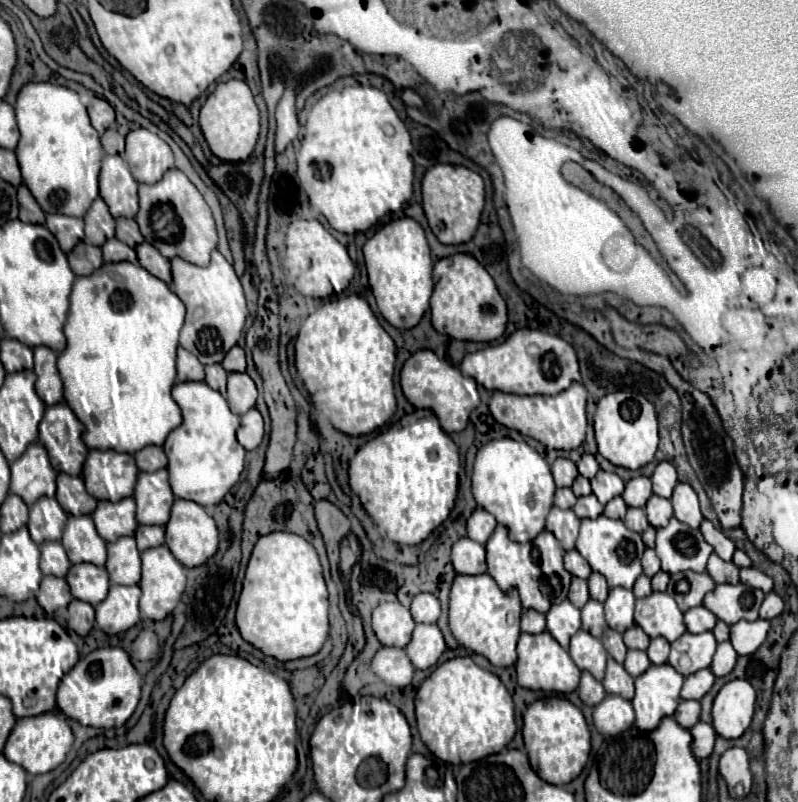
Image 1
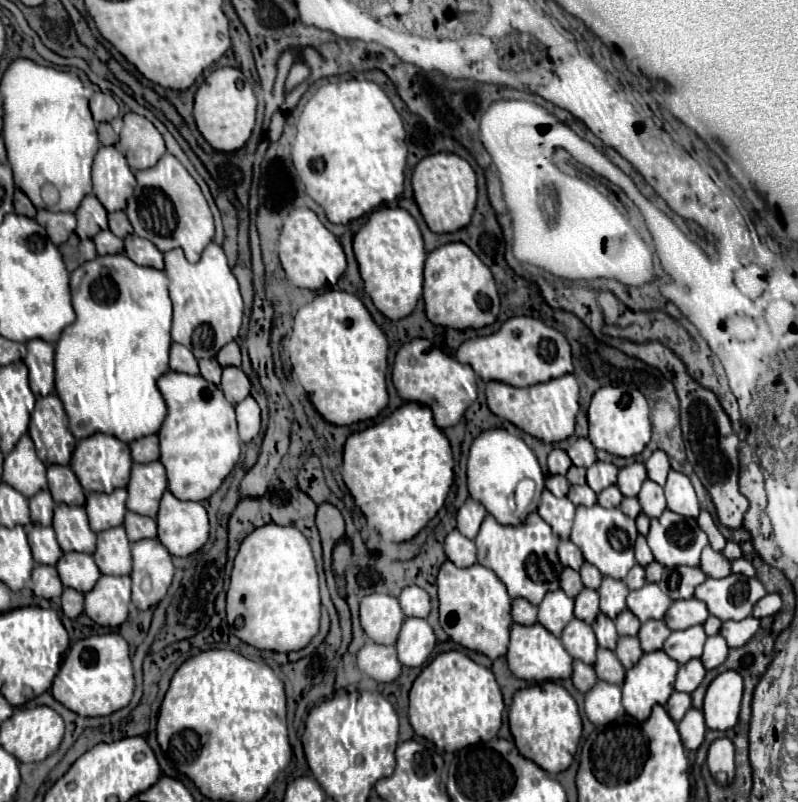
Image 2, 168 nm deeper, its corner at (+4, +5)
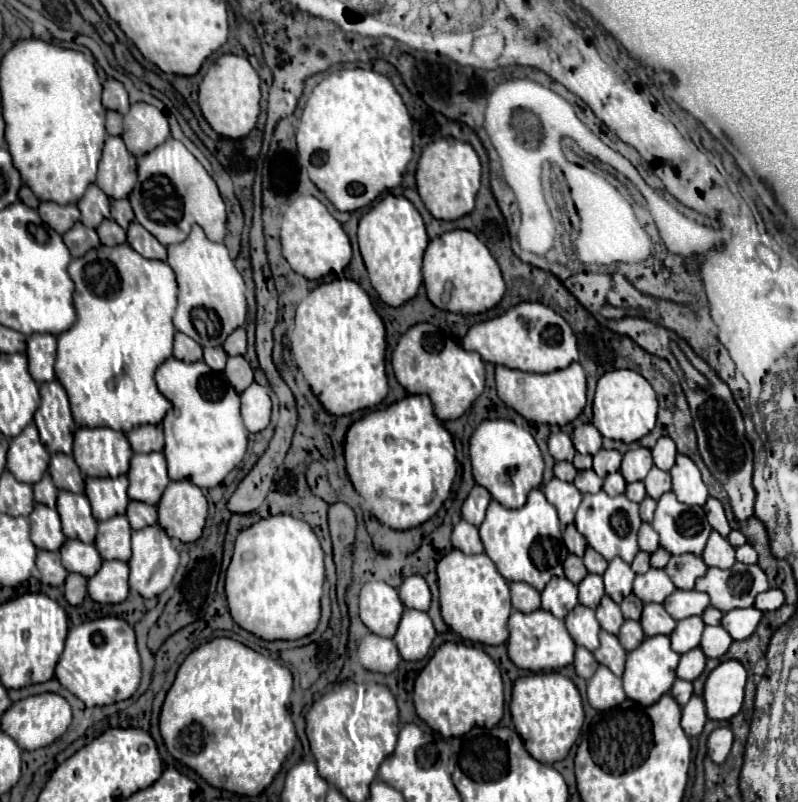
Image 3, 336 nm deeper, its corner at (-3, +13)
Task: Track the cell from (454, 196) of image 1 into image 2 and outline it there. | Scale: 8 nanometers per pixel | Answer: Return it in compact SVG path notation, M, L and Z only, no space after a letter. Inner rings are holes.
M455 153L427 155L415 165L411 183L421 215L433 233L453 233L469 225L477 201L477 179L465 159Z

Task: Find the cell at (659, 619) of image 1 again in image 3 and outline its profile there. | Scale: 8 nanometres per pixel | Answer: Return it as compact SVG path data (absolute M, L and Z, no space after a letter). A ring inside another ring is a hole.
M650 567L648 573L636 575L634 595L644 603L664 603L664 599L674 591L674 583L668 579L664 569Z

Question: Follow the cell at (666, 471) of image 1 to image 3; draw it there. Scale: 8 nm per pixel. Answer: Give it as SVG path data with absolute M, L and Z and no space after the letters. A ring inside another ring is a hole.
M660 437L652 449L652 457L654 457L654 465L662 471L670 471L672 465L674 465L674 459L676 459L678 451L676 451L676 445L670 437Z

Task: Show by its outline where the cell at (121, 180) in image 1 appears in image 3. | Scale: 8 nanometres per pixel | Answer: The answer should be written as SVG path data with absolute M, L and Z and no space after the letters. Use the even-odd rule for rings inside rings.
M108 135L98 163L96 185L112 199L124 199L136 185L136 159L124 147L120 137Z

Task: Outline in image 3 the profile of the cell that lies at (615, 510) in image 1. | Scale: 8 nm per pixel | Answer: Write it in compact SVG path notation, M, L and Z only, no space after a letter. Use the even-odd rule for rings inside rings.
M610 473L606 479L604 479L604 487L602 487L608 495L620 495L624 493L626 489L626 481L620 473Z

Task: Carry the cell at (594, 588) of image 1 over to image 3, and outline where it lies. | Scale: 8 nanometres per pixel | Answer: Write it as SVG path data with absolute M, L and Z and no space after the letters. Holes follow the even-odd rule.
M588 547L586 553L584 553L584 565L586 565L588 573L602 575L606 571L606 567L608 567L608 561L598 551L594 551L592 547Z

